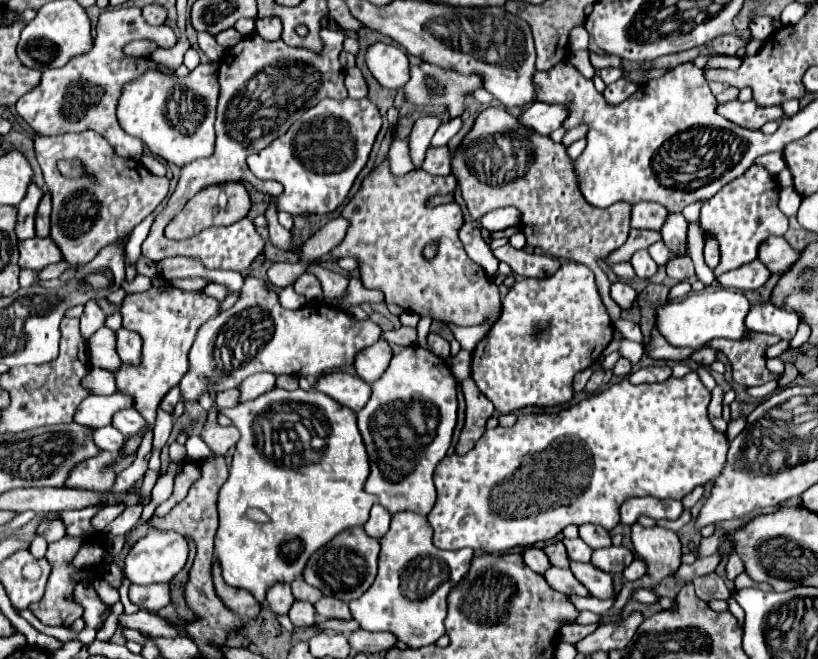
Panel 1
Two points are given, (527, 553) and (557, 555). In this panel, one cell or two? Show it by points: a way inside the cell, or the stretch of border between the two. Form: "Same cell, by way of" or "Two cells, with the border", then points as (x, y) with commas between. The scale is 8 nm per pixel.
Two cells, with the border (542, 545), (544, 552), (546, 553), (546, 556), (548, 556), (548, 560), (550, 561), (551, 565)

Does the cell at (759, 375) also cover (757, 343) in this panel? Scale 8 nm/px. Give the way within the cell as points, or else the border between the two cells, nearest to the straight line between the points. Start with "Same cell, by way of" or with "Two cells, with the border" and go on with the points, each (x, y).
Same cell, by way of (756, 359)

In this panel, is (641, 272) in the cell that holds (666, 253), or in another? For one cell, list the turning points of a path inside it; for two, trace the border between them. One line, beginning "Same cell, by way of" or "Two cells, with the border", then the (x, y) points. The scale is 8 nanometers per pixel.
Two cells, with the border (648, 249), (650, 256), (654, 259), (654, 262), (656, 262), (656, 264), (659, 267)

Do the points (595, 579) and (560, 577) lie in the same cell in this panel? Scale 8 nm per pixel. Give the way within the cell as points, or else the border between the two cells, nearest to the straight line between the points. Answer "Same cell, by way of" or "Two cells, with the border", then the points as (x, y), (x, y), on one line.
Two cells, with the border (569, 567), (572, 571), (572, 574), (574, 574), (574, 576), (588, 589), (589, 595)

